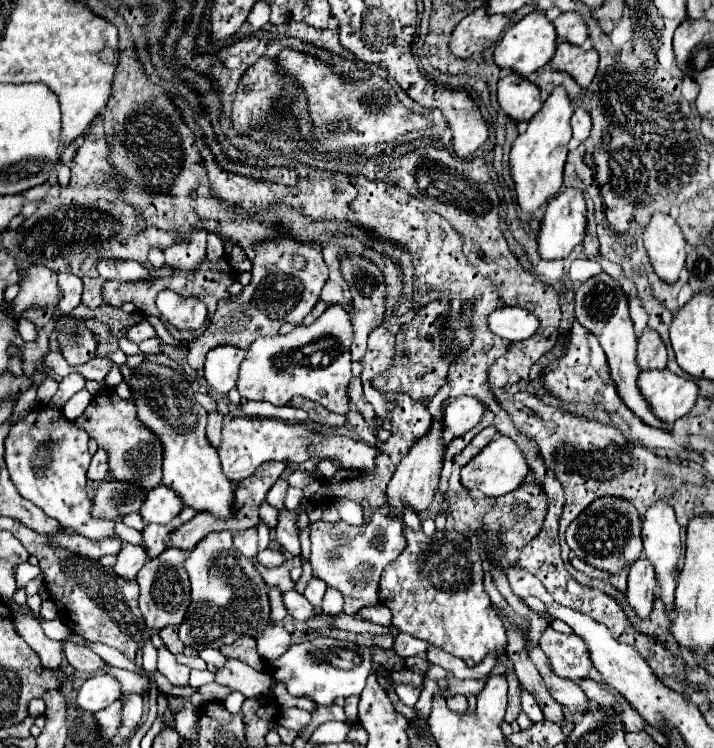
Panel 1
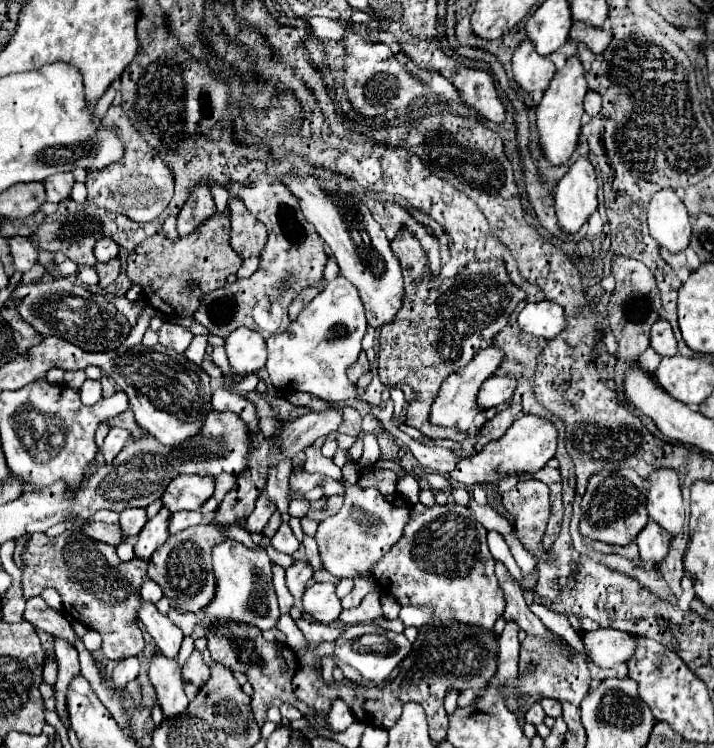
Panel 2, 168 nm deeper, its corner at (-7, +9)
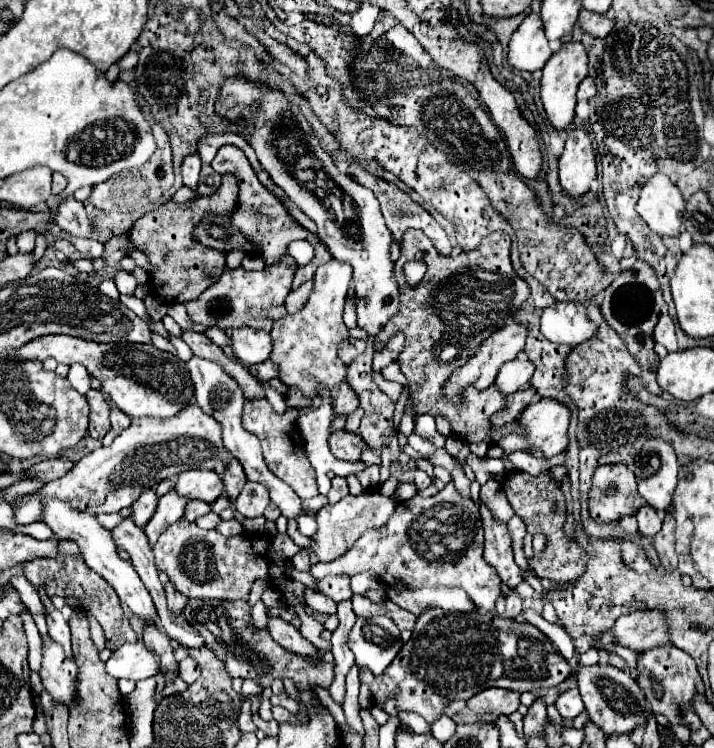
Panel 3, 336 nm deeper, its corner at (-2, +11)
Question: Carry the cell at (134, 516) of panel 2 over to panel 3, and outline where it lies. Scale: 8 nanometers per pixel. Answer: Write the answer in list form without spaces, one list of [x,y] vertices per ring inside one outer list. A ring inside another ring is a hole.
[[[145,491],[129,509],[131,509],[131,519],[133,519],[133,523],[137,525],[137,527],[143,527],[149,519],[151,519],[151,515],[153,515],[153,511],[155,511],[155,507],[157,507],[157,495],[155,495],[155,491]]]

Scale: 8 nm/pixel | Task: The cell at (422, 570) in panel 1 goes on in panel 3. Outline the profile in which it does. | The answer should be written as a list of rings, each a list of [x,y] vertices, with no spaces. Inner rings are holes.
[[[447,483],[445,489],[439,491],[435,497],[425,499],[421,495],[415,495],[409,501],[401,501],[385,527],[371,529],[369,533],[361,535],[361,541],[357,541],[357,545],[353,545],[353,549],[349,549],[349,553],[345,553],[337,561],[315,563],[309,569],[309,573],[315,579],[321,579],[325,575],[345,575],[345,573],[349,573],[351,577],[365,571],[375,573],[375,577],[385,587],[391,589],[419,589],[419,587],[439,587],[439,585],[463,587],[479,613],[493,613],[495,601],[501,595],[501,581],[497,573],[483,561],[483,527],[481,527],[479,507],[473,501],[463,499],[455,491],[453,483]]]

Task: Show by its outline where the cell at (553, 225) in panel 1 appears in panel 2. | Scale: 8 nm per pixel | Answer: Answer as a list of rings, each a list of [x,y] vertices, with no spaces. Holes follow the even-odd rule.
[[[578,157],[556,185],[556,215],[564,231],[576,233],[596,211],[596,173],[588,157]]]

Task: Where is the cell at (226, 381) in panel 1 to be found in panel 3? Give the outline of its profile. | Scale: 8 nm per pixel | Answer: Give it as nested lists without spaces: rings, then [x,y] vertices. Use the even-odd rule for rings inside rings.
[[[239,327],[239,329],[233,329],[231,347],[233,347],[233,355],[241,363],[257,365],[257,363],[267,361],[271,353],[271,337],[269,333],[263,333],[257,329]]]

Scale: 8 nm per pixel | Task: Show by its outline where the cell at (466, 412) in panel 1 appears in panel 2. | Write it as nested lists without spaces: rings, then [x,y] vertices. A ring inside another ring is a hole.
[[[494,375],[490,377],[484,385],[482,391],[478,393],[478,407],[480,409],[490,409],[490,407],[500,407],[504,405],[516,387],[516,379],[508,375]]]

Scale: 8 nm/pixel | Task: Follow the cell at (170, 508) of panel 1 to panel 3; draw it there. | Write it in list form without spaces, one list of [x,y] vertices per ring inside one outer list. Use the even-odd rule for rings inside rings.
[[[191,469],[191,471],[179,473],[173,485],[173,491],[181,493],[181,497],[187,497],[187,499],[213,503],[223,493],[223,481],[215,471]]]

